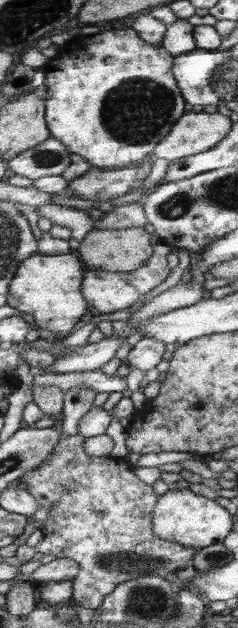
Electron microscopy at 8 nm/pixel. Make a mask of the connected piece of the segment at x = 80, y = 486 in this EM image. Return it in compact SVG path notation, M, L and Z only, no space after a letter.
M64 436L58 442L55 447L53 456L40 466L38 469L29 471L26 475L23 475L19 481L25 482L26 489L38 500L40 506L46 506L48 508L48 517L41 526L43 532L43 540L34 547L23 546L18 549L17 557L23 563L29 562L37 552L41 552L44 555L53 554L57 559L59 558L70 558L80 564L79 574L73 579L73 596L72 600L76 601L80 606L85 608L91 608L97 610L105 600L106 596L109 596L114 590L121 585L123 582L139 578L143 575L159 574L161 576L167 576L167 574L175 573L181 568L187 568L191 562L194 562L194 556L198 553L198 548L191 548L181 544L180 542L171 542L170 540L161 538L159 535L154 533L154 509L159 502L159 495L155 494L153 486L143 482L132 469L133 466L126 463L123 459L103 457L97 458L94 455L90 456L84 452L82 447L82 438L78 436Z

